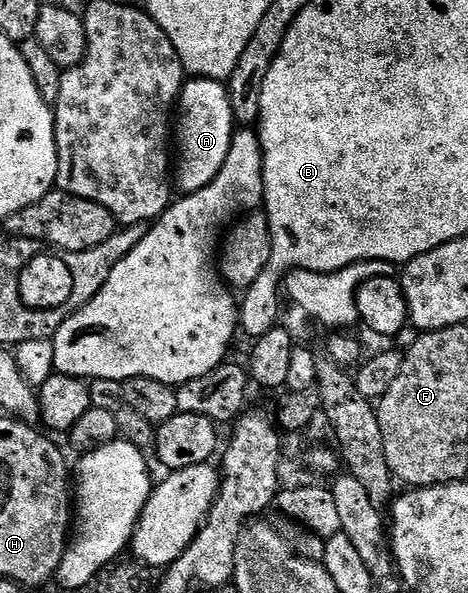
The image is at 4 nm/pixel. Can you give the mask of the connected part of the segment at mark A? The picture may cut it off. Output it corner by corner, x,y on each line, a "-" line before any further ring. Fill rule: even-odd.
191,77
183,84
183,92
179,95
177,118
173,123
173,147
177,152
177,162
173,167
173,179
180,192
190,193
197,189
205,189
209,181
221,173
225,165
225,157
229,157
231,138
235,136
237,124
233,117
233,109
229,105
229,93
226,82
218,79
201,79

